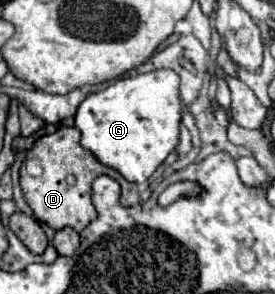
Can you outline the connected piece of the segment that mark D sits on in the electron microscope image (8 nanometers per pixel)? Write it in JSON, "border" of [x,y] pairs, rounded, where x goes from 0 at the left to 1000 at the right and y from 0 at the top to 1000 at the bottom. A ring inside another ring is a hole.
{"border":[[[225,429],[196,456],[145,469],[131,483],[131,497],[109,510],[109,524],[145,544],[153,599],[124,605],[124,599],[95,592],[87,571],[73,578],[73,626],[87,646],[87,673],[95,673],[102,701],[116,707],[124,735],[196,782],[225,782],[233,769],[255,769],[276,789],[298,789],[349,741],[349,714],[335,701],[335,619],[371,592],[415,605],[444,633],[444,667],[436,667],[444,701],[495,701],[502,694],[495,626],[451,612],[422,578],[371,565],[327,510],[305,510],[291,497],[291,449],[276,435]],[[247,592],[269,599],[269,626],[240,619]]]}

